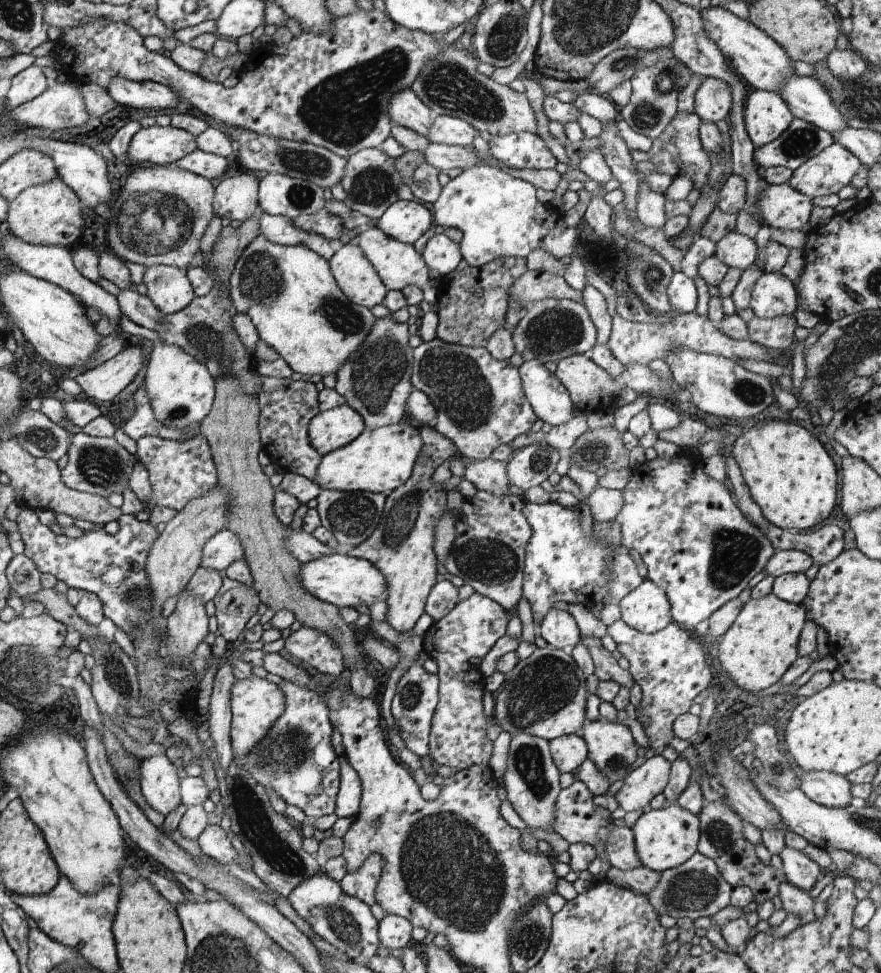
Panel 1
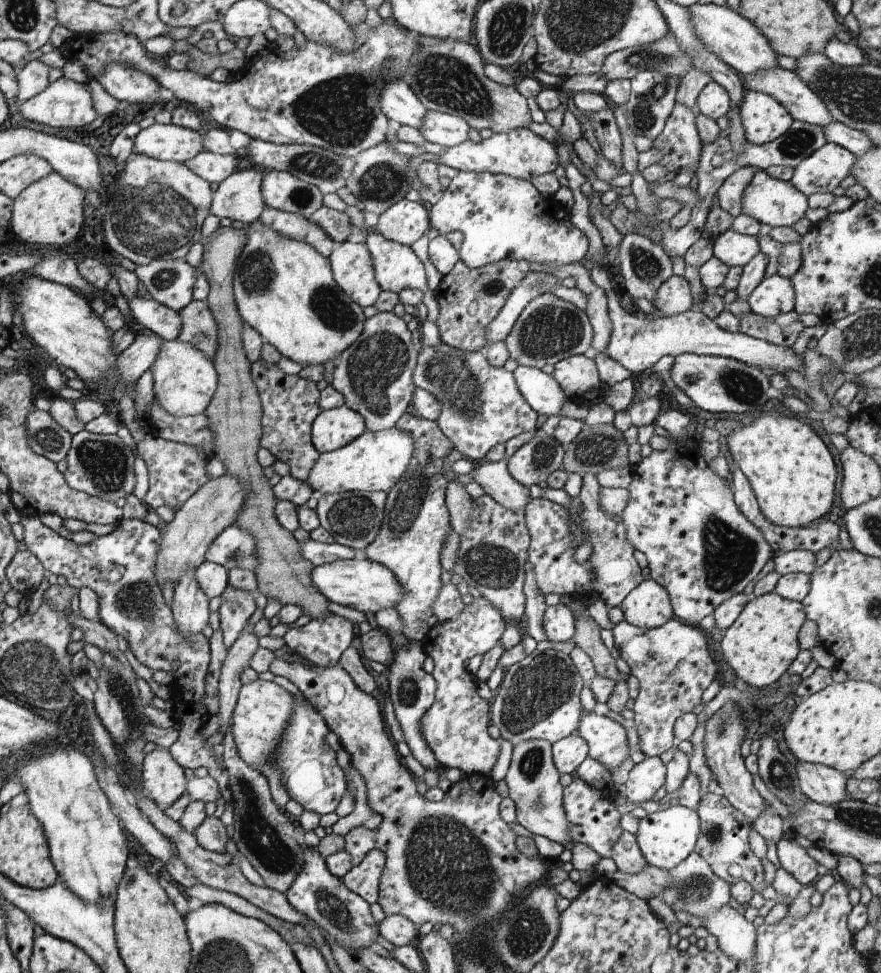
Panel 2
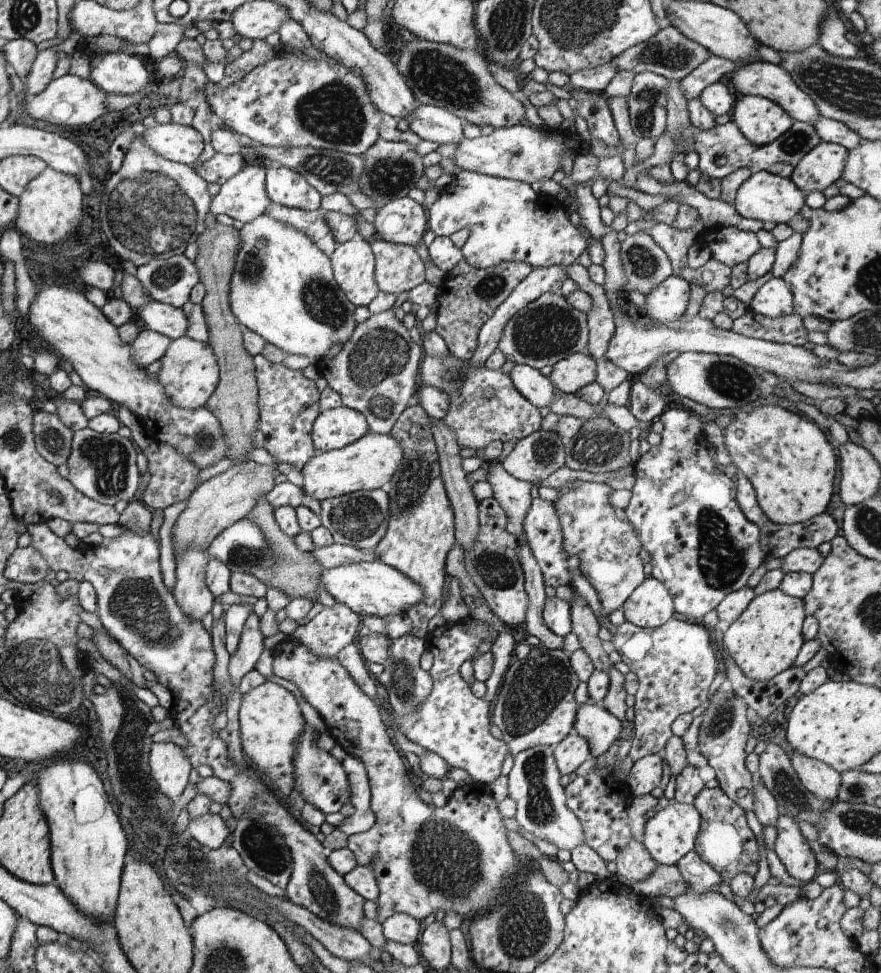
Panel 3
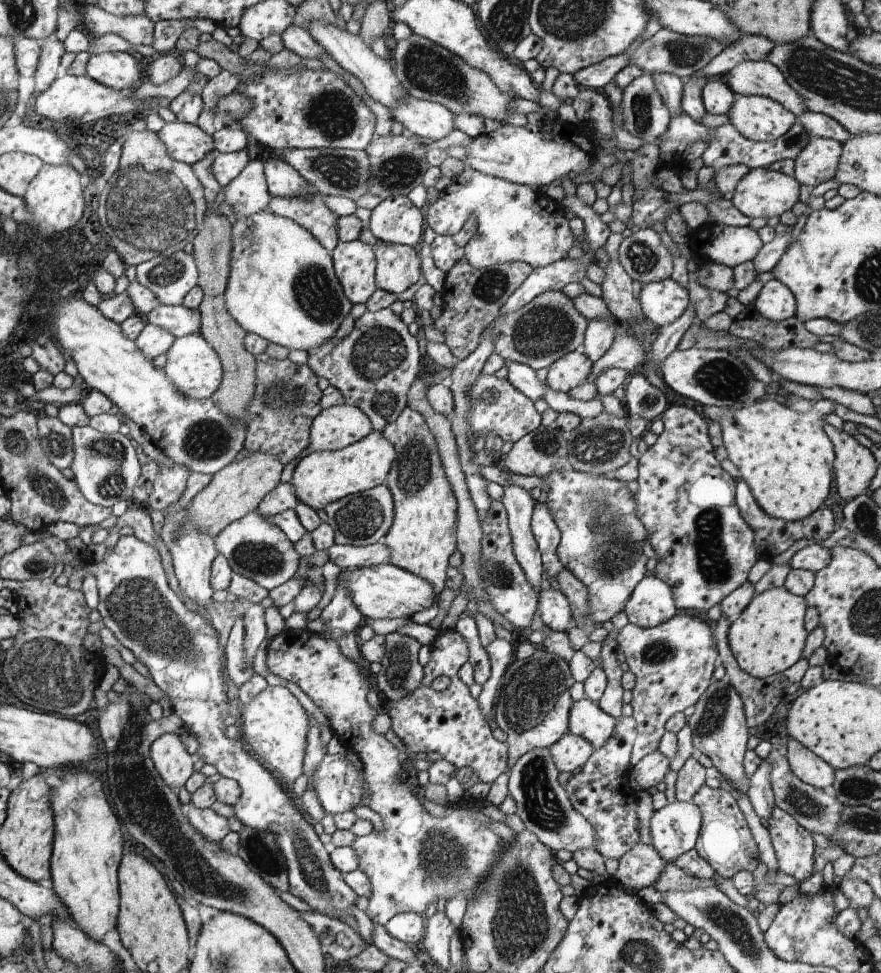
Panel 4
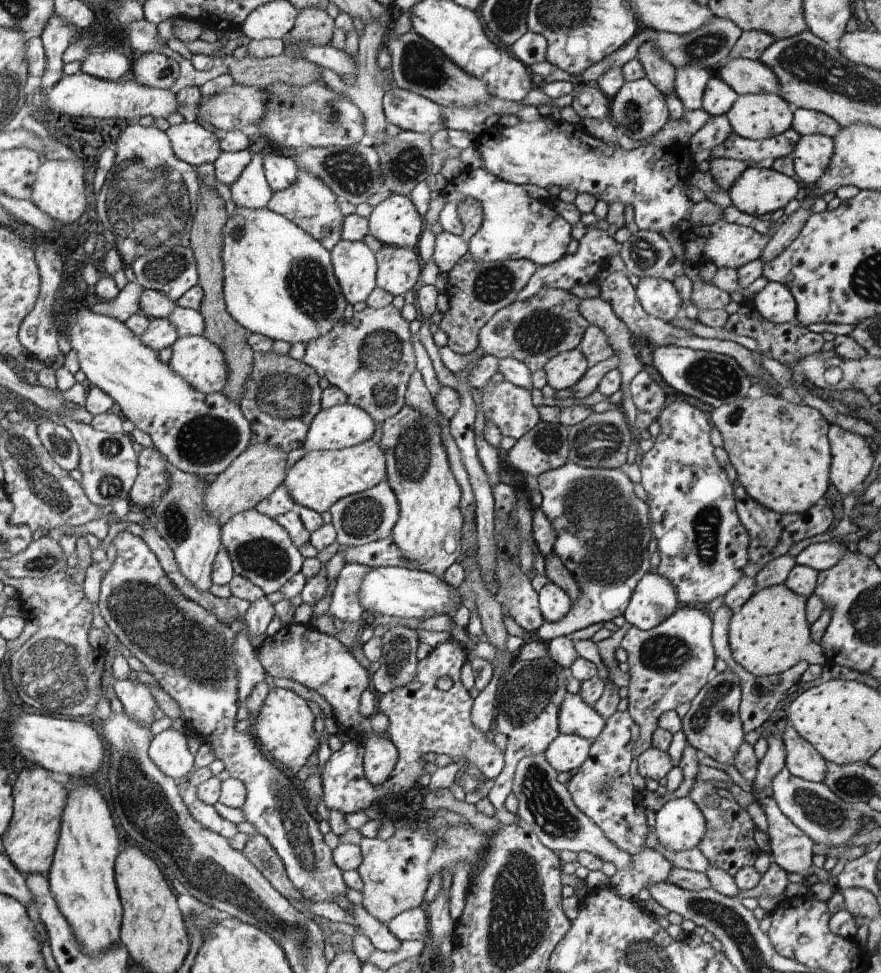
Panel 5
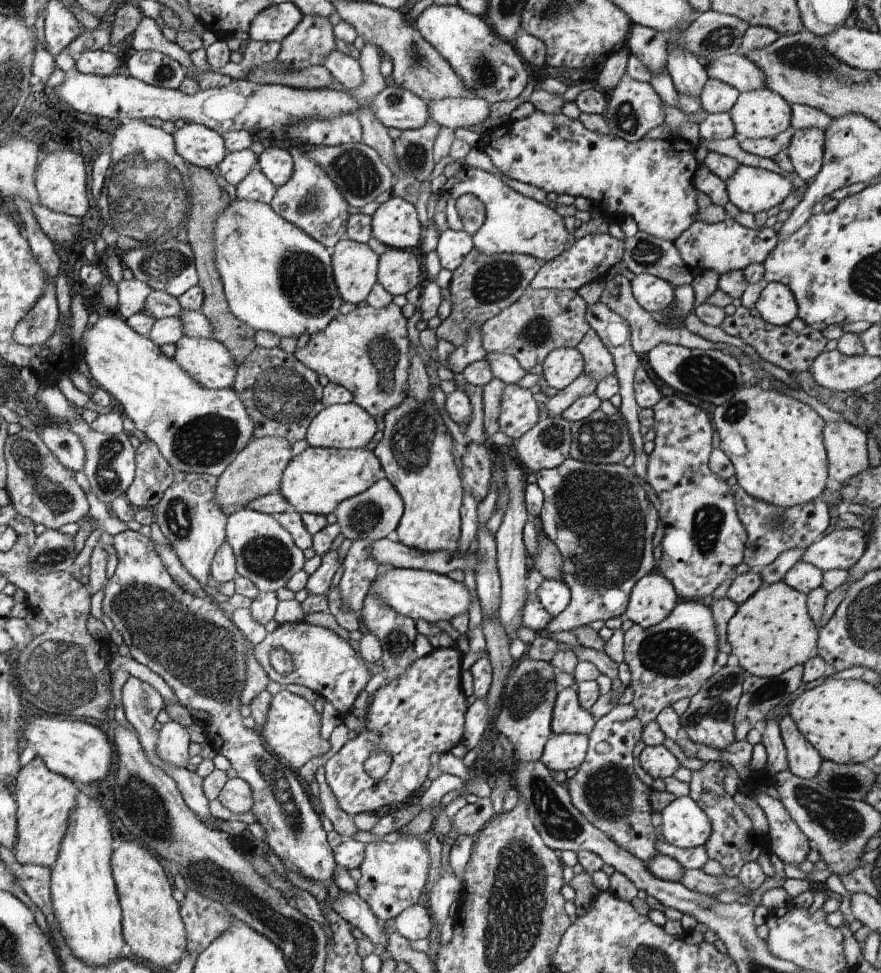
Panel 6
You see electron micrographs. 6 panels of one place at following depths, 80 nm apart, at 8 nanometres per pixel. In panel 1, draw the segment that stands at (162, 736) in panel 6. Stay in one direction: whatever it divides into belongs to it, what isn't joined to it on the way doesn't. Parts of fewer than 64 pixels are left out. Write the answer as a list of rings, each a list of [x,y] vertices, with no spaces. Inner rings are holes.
[[[166,754],[140,760],[139,783],[144,798],[161,815],[166,816],[181,802],[181,779]]]

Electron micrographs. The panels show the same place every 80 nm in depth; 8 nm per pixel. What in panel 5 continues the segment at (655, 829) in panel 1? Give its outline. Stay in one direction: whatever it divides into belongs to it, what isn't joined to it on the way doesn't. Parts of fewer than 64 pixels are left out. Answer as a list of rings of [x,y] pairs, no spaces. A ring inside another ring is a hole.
[[[689,795],[669,800],[655,815],[658,842],[672,852],[698,847],[705,835],[705,816]]]

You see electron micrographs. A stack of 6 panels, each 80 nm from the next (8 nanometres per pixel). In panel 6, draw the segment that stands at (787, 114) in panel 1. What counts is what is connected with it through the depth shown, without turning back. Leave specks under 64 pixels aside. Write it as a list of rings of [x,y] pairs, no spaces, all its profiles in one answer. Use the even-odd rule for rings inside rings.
[[[766,87],[741,92],[729,113],[741,138],[774,138],[791,127],[790,104]]]

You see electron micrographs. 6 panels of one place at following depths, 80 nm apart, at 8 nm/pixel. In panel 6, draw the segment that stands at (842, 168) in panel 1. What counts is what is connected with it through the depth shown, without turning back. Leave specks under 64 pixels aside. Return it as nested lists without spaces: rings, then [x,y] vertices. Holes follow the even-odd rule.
[[[819,128],[794,130],[786,148],[795,171],[802,180],[812,180],[822,168],[825,136]]]

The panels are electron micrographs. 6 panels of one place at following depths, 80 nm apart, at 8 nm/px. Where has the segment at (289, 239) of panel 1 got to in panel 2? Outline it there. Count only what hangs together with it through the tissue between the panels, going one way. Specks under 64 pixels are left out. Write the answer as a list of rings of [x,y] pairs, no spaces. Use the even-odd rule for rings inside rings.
[[[265,206],[258,219],[288,238],[310,243],[322,256],[329,257],[333,251],[334,241],[328,233],[301,214]]]

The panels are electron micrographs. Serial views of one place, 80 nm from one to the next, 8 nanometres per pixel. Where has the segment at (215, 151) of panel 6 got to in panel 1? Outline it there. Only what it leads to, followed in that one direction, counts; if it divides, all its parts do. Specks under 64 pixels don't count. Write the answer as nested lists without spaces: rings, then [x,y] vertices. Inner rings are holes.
[[[154,125],[141,128],[132,138],[127,154],[132,158],[132,164],[150,163],[152,165],[172,164],[180,161],[187,154],[193,153],[197,148],[197,139],[190,131],[168,125],[165,127]]]

